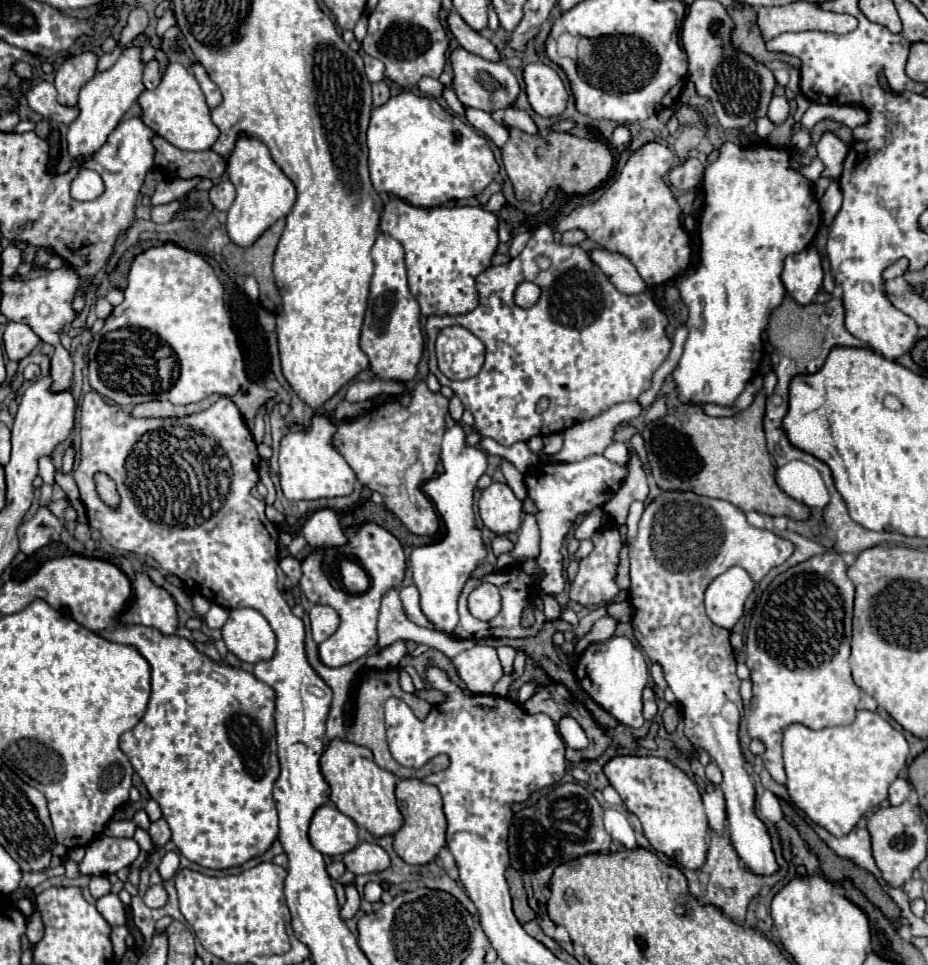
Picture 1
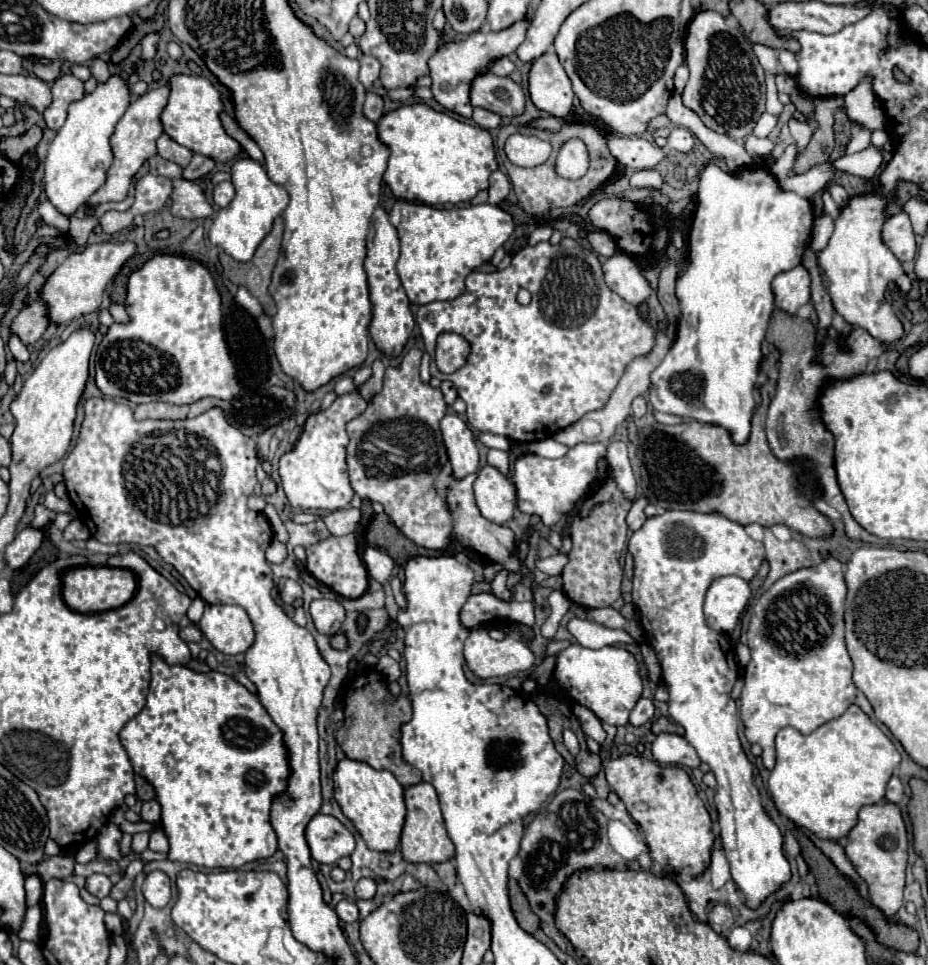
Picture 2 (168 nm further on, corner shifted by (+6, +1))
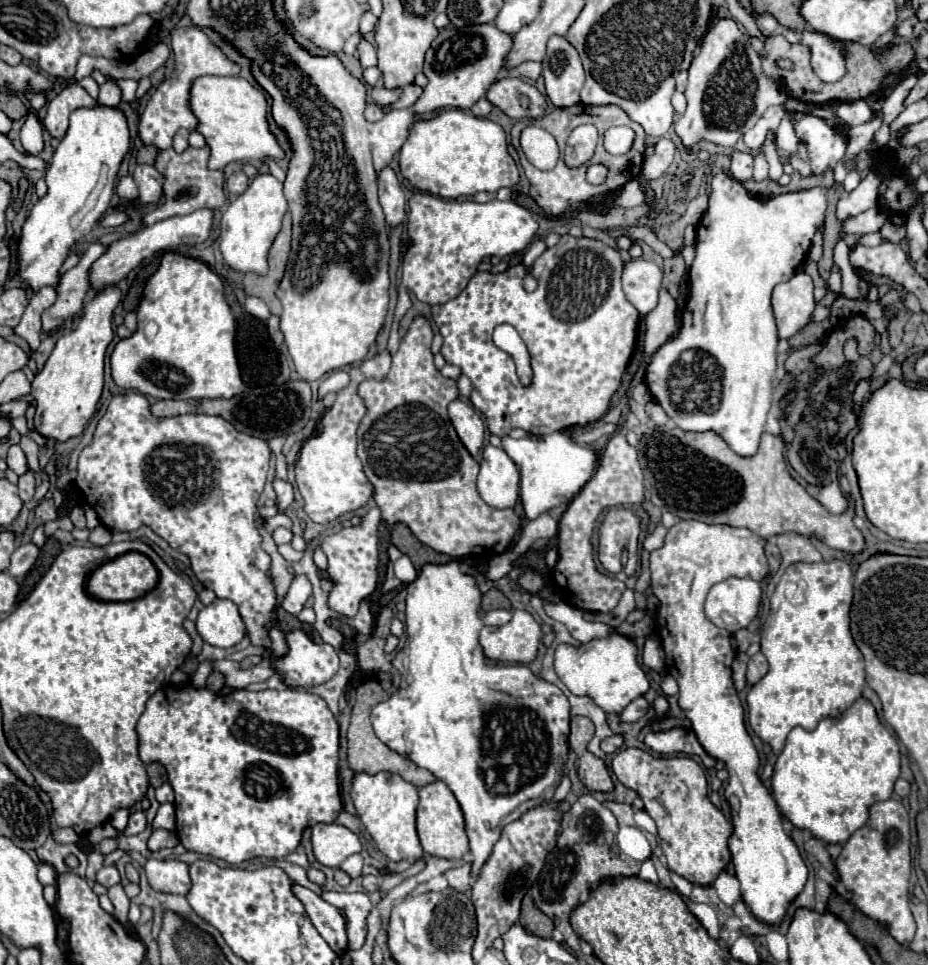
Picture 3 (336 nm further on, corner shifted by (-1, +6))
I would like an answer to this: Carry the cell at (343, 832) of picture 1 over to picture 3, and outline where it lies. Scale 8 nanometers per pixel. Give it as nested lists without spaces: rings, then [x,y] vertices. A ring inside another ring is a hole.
[[[340,824],[312,826],[312,852],[314,858],[328,868],[338,868],[348,856],[362,850],[360,838]]]

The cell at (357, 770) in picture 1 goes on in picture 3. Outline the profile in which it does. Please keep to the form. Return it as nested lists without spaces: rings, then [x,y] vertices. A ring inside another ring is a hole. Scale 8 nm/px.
[[[378,772],[374,776],[356,774],[352,780],[354,808],[358,818],[370,832],[376,846],[390,858],[390,860],[422,860],[424,850],[420,846],[416,834],[416,806],[418,806],[418,788],[404,778],[392,772]]]

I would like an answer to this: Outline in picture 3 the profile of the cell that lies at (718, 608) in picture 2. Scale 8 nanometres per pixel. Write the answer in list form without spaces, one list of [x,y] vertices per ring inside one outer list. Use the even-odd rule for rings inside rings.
[[[728,578],[708,592],[706,618],[718,628],[734,634],[746,628],[760,608],[762,590],[756,580],[750,578]]]

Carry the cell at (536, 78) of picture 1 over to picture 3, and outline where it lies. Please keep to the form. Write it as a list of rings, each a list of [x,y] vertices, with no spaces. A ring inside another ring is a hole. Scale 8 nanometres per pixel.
[[[552,36],[548,40],[548,52],[542,60],[542,68],[546,94],[554,106],[564,108],[580,102],[584,68],[576,48],[564,36]]]

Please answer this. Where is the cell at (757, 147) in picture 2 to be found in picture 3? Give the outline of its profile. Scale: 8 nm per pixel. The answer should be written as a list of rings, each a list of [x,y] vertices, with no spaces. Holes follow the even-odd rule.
[[[756,152],[754,154],[754,180],[760,182],[766,178],[768,178],[768,162],[766,162],[762,152]]]

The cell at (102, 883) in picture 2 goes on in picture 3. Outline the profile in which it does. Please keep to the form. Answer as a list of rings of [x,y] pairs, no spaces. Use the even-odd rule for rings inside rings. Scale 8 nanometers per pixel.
[[[104,866],[102,870],[98,870],[98,878],[96,878],[102,886],[110,888],[114,884],[120,882],[120,874],[118,874],[118,868],[116,866]]]

